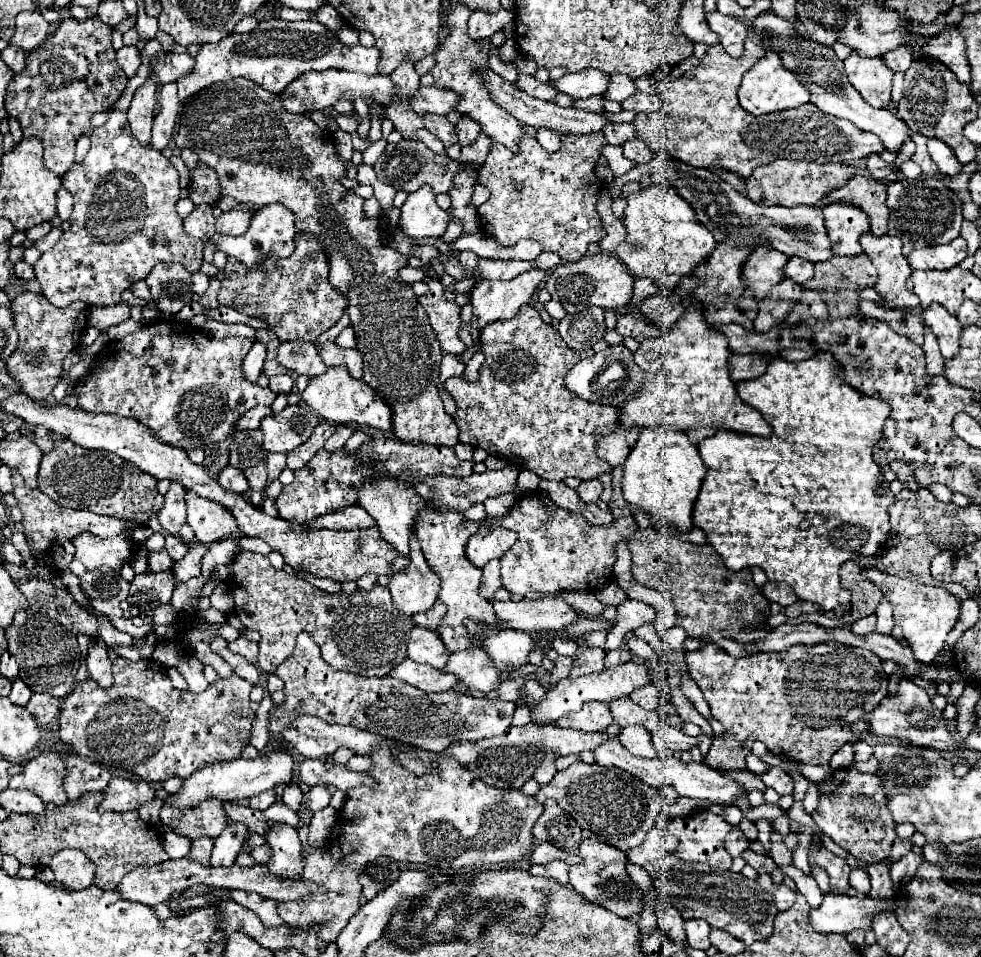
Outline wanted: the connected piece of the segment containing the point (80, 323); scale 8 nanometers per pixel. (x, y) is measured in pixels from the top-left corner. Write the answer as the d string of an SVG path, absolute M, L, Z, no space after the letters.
M23 292L13 300L11 310L15 314L19 342L15 352L7 358L7 372L15 378L23 394L41 402L63 378L63 358L81 346L83 326L87 326L87 304L73 302L65 308L55 308L47 298L43 298L43 294Z

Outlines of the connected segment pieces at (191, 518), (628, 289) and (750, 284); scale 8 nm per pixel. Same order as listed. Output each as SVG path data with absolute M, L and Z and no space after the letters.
M187 492L187 524L195 532L195 540L203 544L213 544L229 536L239 534L239 526L225 506L211 502L211 498L201 498L195 492Z
M609 252L587 254L577 262L561 262L547 276L545 288L553 296L553 300L561 302L561 306L569 314L577 314L587 310L589 306L601 308L621 308L631 302L633 296L633 278L627 274L627 268Z
M769 242L753 250L749 260L745 262L743 276L745 276L747 288L753 290L753 296L757 300L765 298L767 292L785 278L783 266L787 264L787 260L789 256L775 250Z

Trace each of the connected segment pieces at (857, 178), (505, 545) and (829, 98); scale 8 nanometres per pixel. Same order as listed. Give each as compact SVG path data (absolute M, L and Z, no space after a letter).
M855 174L845 186L831 190L823 202L819 202L819 208L829 206L831 202L847 202L849 206L859 206L869 216L871 222L871 234L883 236L887 232L887 220L889 220L889 208L885 204L887 198L887 186L879 180L873 180L863 174Z
M479 526L477 534L473 534L469 538L469 544L465 548L467 558L483 568L485 562L493 560L493 558L501 558L517 540L517 534L505 528L487 528L487 526Z
M771 10L769 12L763 12L759 14L755 20L753 20L753 32L755 34L761 34L761 36L769 36L769 38L763 38L763 44L769 48L769 50L775 50L781 60L783 60L783 66L789 68L797 78L799 82L811 92L811 102L825 114L831 114L835 118L843 118L843 120L849 120L853 122L859 130L865 130L865 132L873 132L881 138L883 146L897 154L901 150L901 146L911 138L911 130L909 126L891 110L875 110L873 106L870 106L865 102L859 92L849 82L847 82L847 74L843 70L843 60L839 60L833 52L833 48L827 48L827 46L821 46L817 42L813 42L811 38L799 38L799 34L795 34L795 30L785 22L781 20L779 16L775 16Z

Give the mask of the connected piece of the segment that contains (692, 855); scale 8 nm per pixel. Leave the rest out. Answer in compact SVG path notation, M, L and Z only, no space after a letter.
M701 810L697 814L689 814L689 816L682 816L672 818L671 824L669 824L669 830L673 836L679 838L679 846L675 850L675 856L681 858L681 860L689 860L689 862L707 862L711 864L713 868L719 868L719 870L729 870L731 868L731 856L727 854L723 842L725 842L725 836L732 829L732 825L725 822L725 818L709 812L709 810Z

